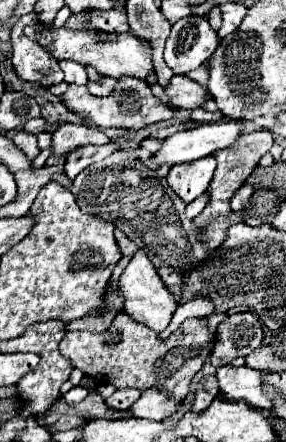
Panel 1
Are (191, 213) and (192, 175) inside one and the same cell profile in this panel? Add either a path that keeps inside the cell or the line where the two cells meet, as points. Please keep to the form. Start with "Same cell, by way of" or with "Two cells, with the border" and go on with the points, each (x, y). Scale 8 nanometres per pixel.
Two cells, with the border (187, 204), (191, 203), (207, 191)

